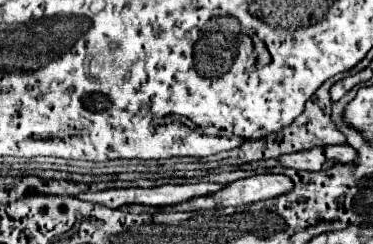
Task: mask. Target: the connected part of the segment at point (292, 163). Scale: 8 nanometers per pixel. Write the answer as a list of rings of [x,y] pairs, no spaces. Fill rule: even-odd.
[[[323,147],[283,155],[277,159],[283,167],[293,167],[293,169],[307,169],[307,171],[319,171],[319,169],[331,169],[335,163],[329,161],[323,155]]]

